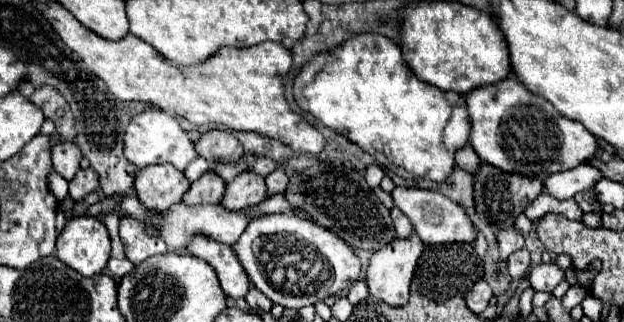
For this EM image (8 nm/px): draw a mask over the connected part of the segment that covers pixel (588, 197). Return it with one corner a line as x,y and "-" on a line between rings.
583,191
583,193
577,193
573,199
575,199
575,201
577,201
577,205
583,209
583,213
587,213
587,211
597,211
597,213
603,213
603,209
601,209
601,205
597,203
597,199
595,199
595,193
593,193
593,191

